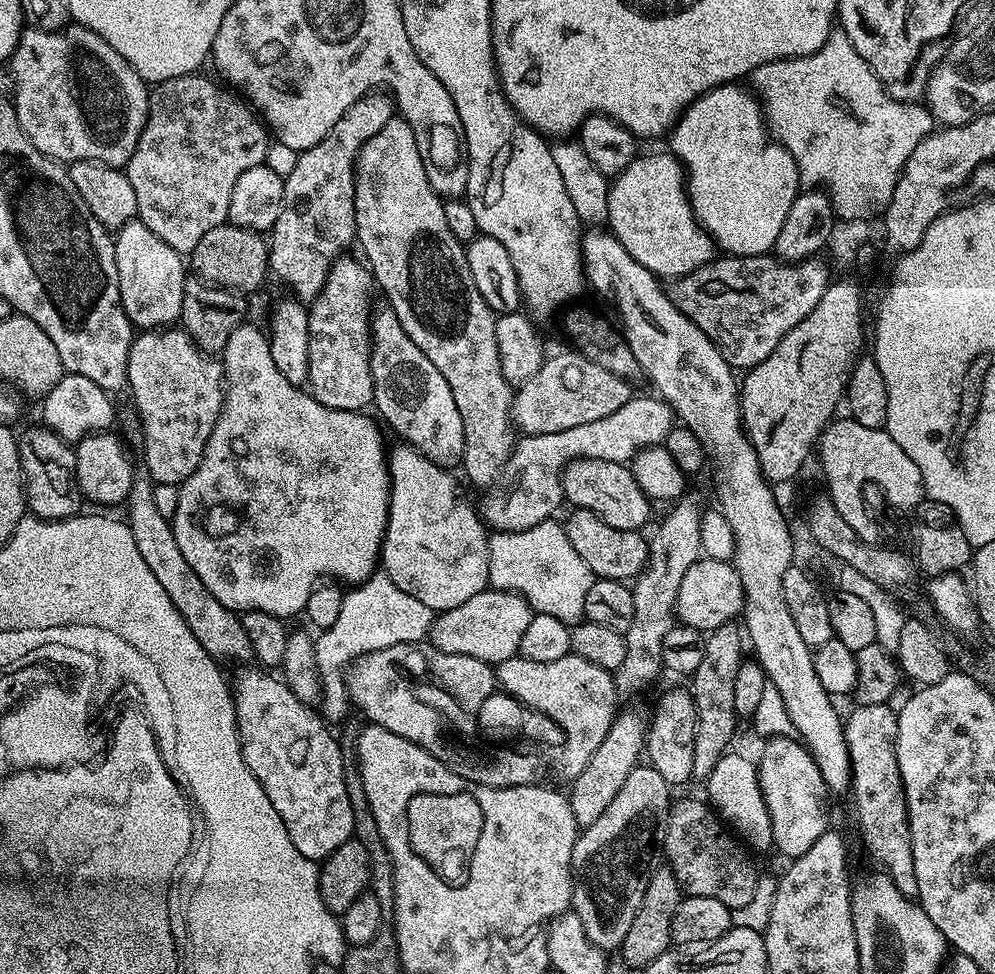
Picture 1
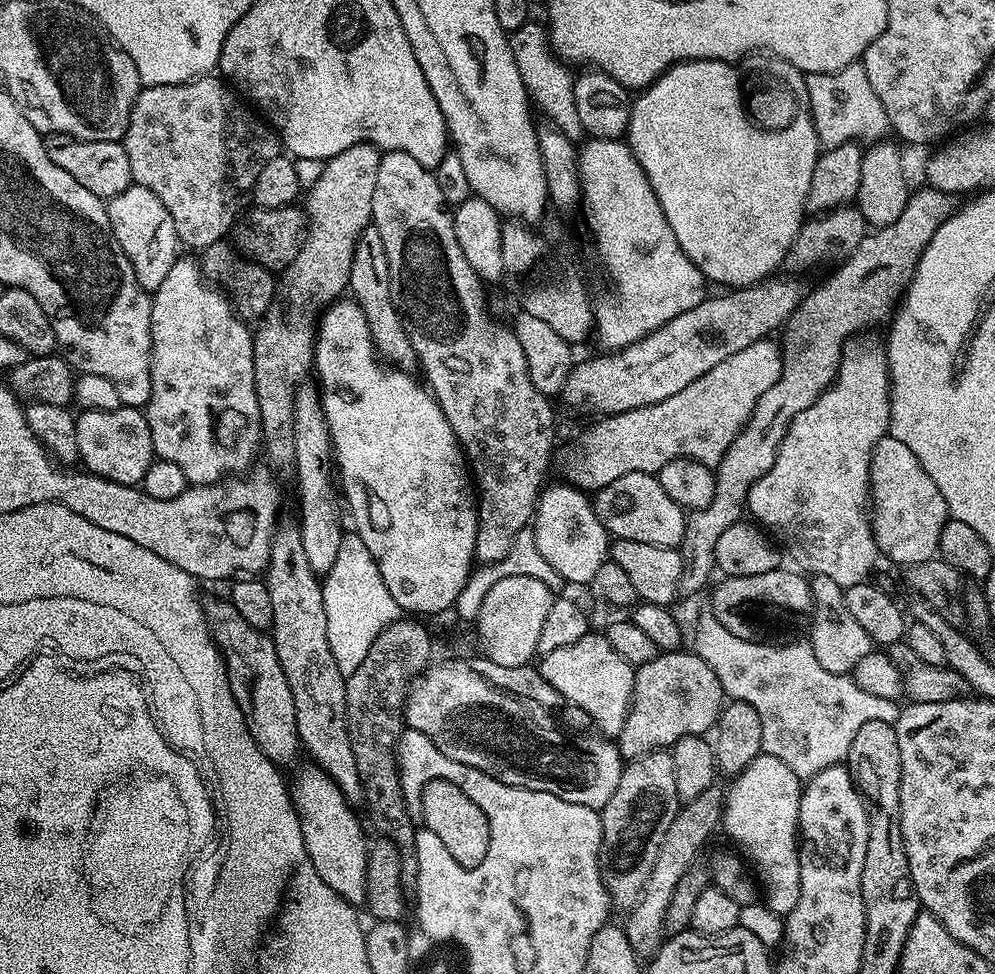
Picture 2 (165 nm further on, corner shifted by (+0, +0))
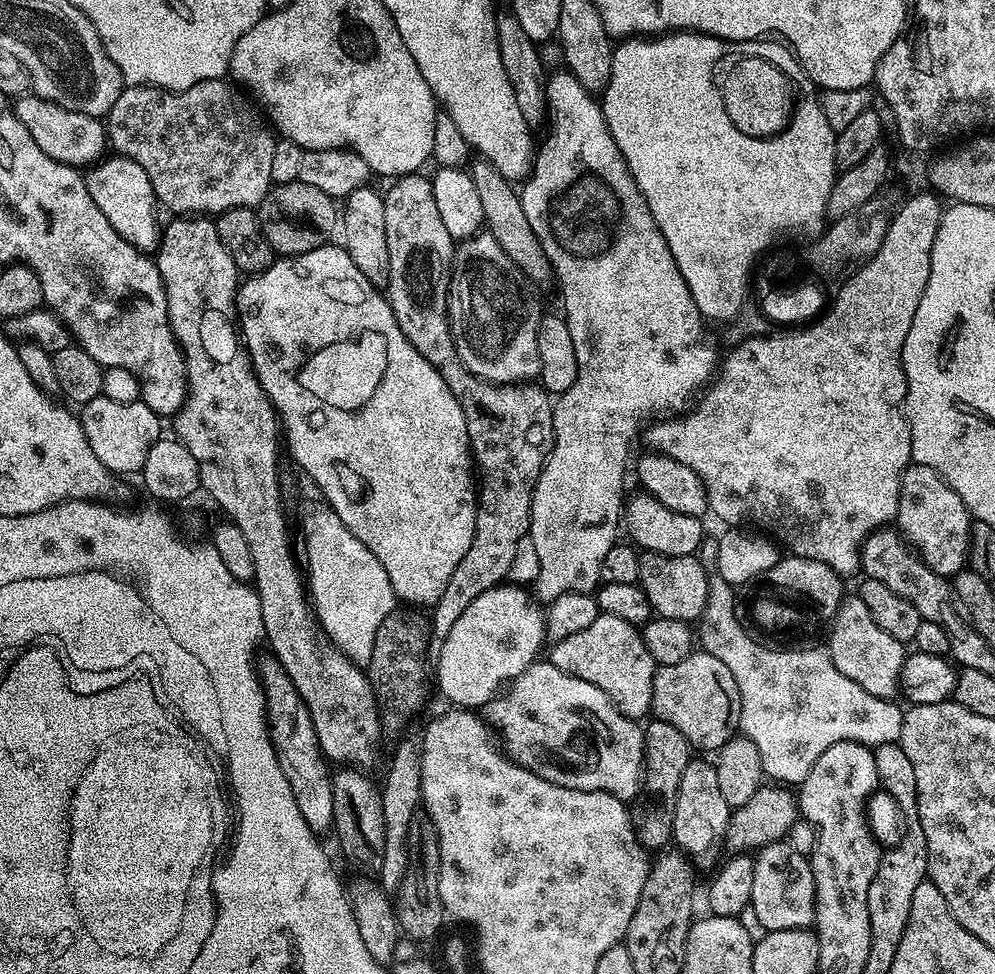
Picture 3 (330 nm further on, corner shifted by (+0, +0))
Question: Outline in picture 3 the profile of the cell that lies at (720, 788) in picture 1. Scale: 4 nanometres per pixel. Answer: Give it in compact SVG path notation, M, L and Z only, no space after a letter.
M777 842L759 849L752 864L754 884L750 907L758 914L762 926L768 932L811 929L816 918L816 887L809 857L798 854L786 842Z

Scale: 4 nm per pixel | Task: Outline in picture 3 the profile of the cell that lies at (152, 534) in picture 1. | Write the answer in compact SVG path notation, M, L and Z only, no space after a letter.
M265 655L264 661L259 661L258 675L260 677L260 691L264 693L264 711L268 722L268 737L272 739L274 754L278 758L278 766L282 766L282 774L286 774L286 782L290 782L290 790L294 790L294 802L298 802L298 810L302 810L302 818L310 826L310 830L317 834L333 827L334 818L334 790L332 789L333 773L328 772L329 761L320 751L318 734L314 730L312 711L304 705L304 700L298 694L290 674L276 660L275 656Z

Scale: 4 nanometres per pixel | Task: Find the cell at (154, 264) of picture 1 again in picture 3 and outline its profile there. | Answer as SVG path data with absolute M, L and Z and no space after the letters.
M112 154L89 167L84 181L98 210L106 214L106 222L110 222L110 226L114 226L114 230L118 230L118 234L126 238L126 242L130 242L130 246L134 246L139 252L155 253L160 246L162 220L156 217L158 201L150 186L150 178L146 178L146 170L142 170L142 166L138 166L138 162L130 158Z

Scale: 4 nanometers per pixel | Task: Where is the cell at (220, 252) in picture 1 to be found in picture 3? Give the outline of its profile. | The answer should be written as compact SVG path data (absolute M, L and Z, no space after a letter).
M298 179L269 188L258 205L258 219L266 242L270 242L277 257L301 256L333 239L332 231L338 228L338 204L322 190Z

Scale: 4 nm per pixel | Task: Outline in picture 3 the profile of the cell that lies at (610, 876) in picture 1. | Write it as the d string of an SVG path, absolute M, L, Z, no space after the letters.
M652 718L643 725L643 729L642 791L635 800L631 801L630 815L636 838L641 845L648 850L653 850L652 848L660 850L667 845L664 843L672 840L678 786L682 782L682 774L690 759L690 745L688 739L682 734L682 730L670 726L670 722Z

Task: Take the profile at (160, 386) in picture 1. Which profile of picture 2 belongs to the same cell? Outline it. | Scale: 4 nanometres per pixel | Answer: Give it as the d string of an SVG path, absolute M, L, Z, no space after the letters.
M181 255L170 266L170 274L151 293L152 313L152 361L150 362L150 398L146 415L150 426L152 451L159 459L174 462L182 474L186 474L189 485L216 484L225 479L224 467L228 455L236 448L236 436L216 428L216 419L223 412L244 412L244 452L252 456L258 452L262 440L258 394L254 390L254 346L253 333L249 325L236 314L235 307L227 295L204 275L204 269L195 259Z

